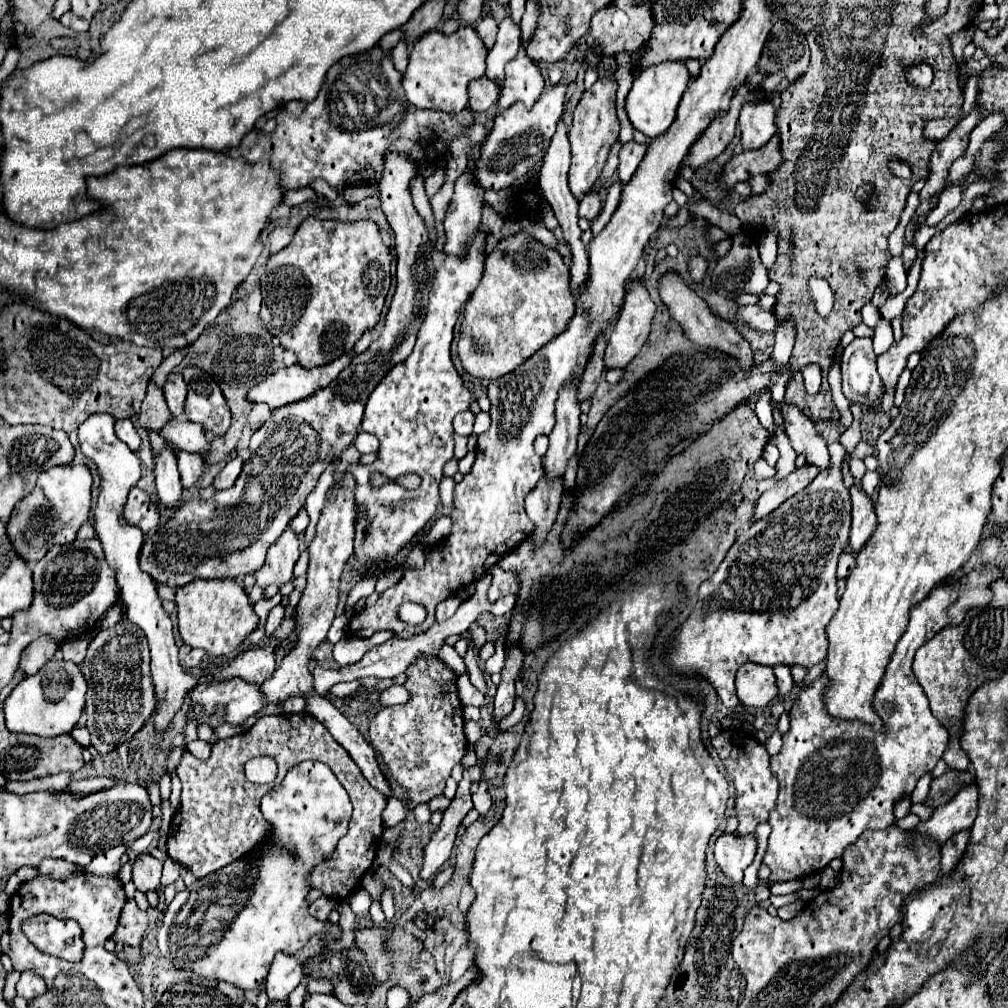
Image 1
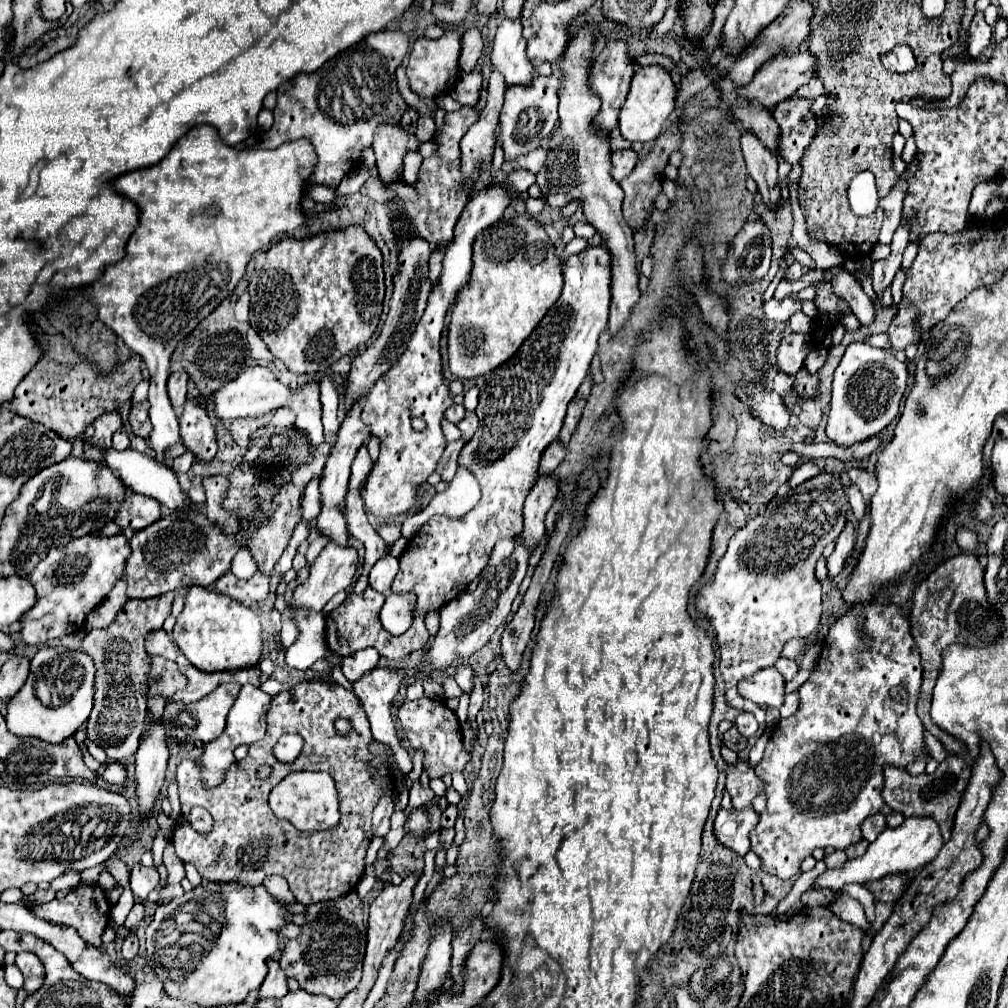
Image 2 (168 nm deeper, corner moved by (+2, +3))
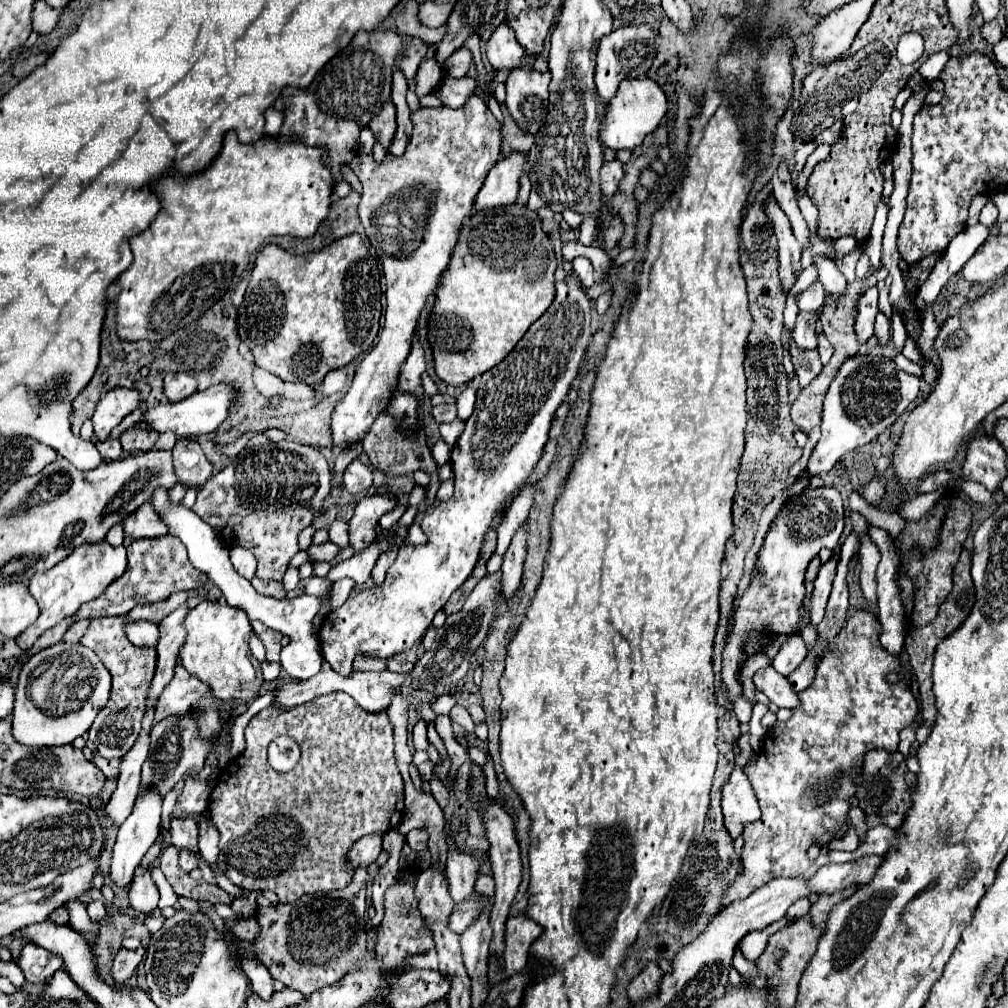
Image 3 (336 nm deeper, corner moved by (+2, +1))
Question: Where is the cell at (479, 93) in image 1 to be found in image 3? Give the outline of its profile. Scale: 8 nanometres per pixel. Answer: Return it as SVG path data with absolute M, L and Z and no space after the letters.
M445 77L441 87L435 91L435 95L443 101L443 105L447 105L451 109L463 107L467 103L467 99L475 93L477 93L477 83L471 77L459 77L459 79Z

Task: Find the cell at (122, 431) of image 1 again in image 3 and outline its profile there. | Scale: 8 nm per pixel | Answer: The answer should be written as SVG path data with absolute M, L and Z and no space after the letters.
M109 437L107 441L99 443L99 447L101 447L101 455L103 455L105 459L109 459L109 461L119 459L119 457L123 455L123 447L121 447L121 443L119 443L117 437Z

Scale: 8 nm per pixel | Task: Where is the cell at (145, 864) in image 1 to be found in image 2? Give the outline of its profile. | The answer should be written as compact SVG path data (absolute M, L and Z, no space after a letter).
M139 863L133 865L129 885L131 885L131 891L137 899L145 901L147 895L157 887L157 883L159 883L159 873L155 867L143 867Z

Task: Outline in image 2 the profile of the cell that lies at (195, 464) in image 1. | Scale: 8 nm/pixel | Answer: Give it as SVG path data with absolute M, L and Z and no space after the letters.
M187 451L185 455L181 455L173 461L173 471L175 473L187 473L191 469L191 465L193 465L193 455Z

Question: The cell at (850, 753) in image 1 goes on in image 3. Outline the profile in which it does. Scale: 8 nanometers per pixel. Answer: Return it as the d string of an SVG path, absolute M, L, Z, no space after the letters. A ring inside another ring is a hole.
M857 609L845 623L845 627L827 643L825 655L817 667L813 683L799 693L799 707L795 707L793 717L785 723L775 723L767 731L763 749L759 757L743 767L749 777L755 795L761 807L761 819L749 823L743 831L745 849L741 853L743 873L731 887L723 899L723 905L745 899L755 889L763 887L777 877L799 877L811 867L811 859L807 857L807 849L811 845L825 847L833 839L843 839L847 835L847 819L851 809L851 797L857 793L857 781L861 779L863 757L871 749L897 751L899 733L905 727L917 725L919 705L911 691L911 681L907 679L905 665L899 655L891 655L879 641L881 623L879 617L869 609ZM889 673L897 673L899 679L895 683L887 681ZM831 817L837 821L837 831L831 833L823 827L823 819Z

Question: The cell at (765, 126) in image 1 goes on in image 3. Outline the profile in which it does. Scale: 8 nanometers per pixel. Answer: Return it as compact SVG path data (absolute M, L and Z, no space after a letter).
M769 195L763 201L763 211L769 219L769 223L773 225L777 243L779 243L779 277L783 281L783 289L789 291L795 283L795 279L799 277L801 269L801 245L793 235L793 227L787 219L787 215L783 213L783 209L779 207L777 199L773 195Z

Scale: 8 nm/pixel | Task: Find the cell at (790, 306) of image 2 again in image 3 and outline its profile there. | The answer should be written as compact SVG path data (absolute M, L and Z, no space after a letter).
M815 281L811 287L807 287L805 291L801 291L797 295L797 307L799 311L817 311L823 307L823 301L825 301L827 293L823 289L823 285L819 281Z

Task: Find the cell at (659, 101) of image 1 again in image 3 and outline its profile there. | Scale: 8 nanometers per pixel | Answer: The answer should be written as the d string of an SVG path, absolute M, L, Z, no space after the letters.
M649 77L645 79L623 79L619 85L619 91L615 99L611 99L603 127L601 127L601 143L603 147L611 149L629 149L633 151L635 147L641 147L645 137L651 135L661 119L667 113L667 97L663 89Z

